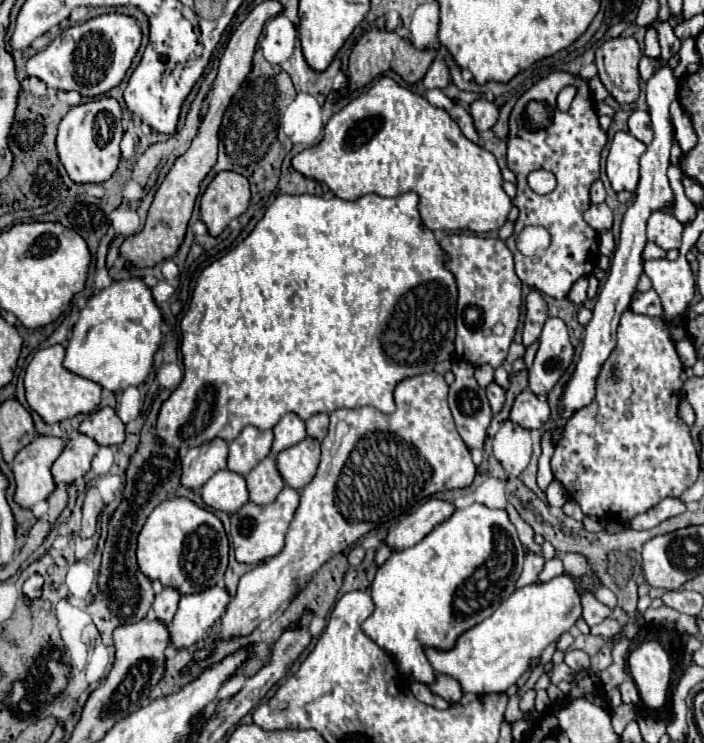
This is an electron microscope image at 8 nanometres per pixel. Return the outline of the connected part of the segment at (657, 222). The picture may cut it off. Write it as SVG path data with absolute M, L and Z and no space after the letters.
M654 212L648 220L648 240L658 244L662 250L680 248L682 230L684 226L672 214Z

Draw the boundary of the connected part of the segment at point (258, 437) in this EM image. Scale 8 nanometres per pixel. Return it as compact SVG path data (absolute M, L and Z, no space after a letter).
M246 426L236 440L230 442L228 468L246 476L262 458L270 454L274 434L272 430L260 430L256 426Z

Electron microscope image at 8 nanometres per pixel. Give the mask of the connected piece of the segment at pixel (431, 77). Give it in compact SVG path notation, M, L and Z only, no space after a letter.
M436 58L422 82L428 90L430 88L446 88L450 84L450 70L448 70L446 62L442 58Z

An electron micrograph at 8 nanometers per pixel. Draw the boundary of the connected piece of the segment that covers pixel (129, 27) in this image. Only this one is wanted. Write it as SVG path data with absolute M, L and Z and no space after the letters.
M102 14L64 30L46 50L28 60L26 74L36 76L48 88L64 92L76 90L86 98L96 98L122 82L140 48L140 40L142 32L134 18L124 14Z

